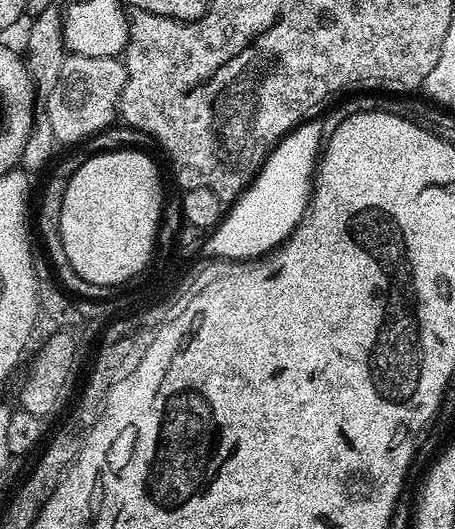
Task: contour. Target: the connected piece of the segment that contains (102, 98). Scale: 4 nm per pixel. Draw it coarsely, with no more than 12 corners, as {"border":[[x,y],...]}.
{"border":[[70,53],[44,118],[74,147],[119,116],[117,57]]}

